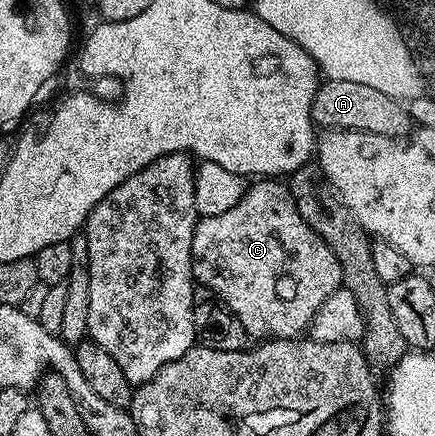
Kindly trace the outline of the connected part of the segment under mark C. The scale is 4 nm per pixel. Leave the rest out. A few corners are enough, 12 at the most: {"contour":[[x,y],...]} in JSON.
{"contour":[[279,179],[196,220],[191,275],[251,339],[343,283]]}

